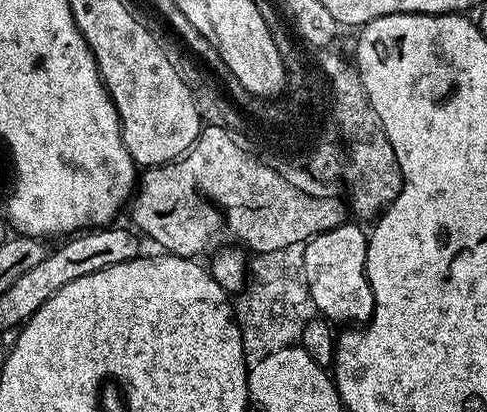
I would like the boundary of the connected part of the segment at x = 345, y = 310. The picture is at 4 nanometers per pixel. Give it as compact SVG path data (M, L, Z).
M347 221L336 229L313 235L304 244L304 277L314 310L334 325L365 325L374 315L374 290L366 275L368 235L353 222Z

